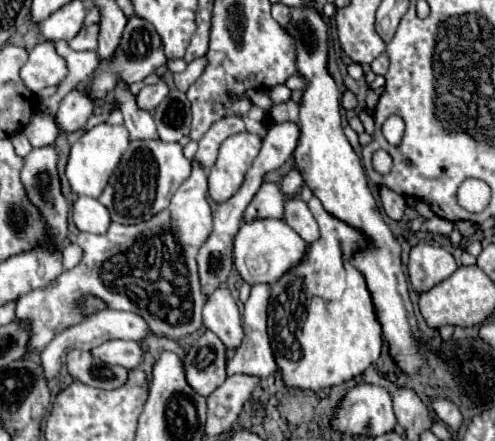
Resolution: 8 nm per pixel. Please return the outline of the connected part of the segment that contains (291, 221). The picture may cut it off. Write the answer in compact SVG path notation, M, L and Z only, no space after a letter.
M290 199L286 201L284 209L284 221L306 241L312 243L318 237L318 223L308 211L308 205L302 199Z

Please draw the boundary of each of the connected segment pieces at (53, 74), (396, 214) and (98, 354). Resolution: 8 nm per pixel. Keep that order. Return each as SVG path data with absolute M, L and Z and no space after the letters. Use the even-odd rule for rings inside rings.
M44 41L30 51L30 57L20 71L20 77L28 85L28 89L32 89L32 93L38 93L44 87L58 85L66 73L68 69L64 57L58 55L52 41Z
M384 187L380 189L380 199L382 199L386 215L394 221L400 221L404 215L404 209L406 209L406 199L398 193L392 193L390 189L384 189Z
M110 339L90 351L92 357L102 359L112 365L122 365L126 369L134 369L142 361L142 349L136 341L122 341Z

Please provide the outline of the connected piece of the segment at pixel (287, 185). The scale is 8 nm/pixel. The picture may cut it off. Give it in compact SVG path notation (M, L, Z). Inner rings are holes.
M292 167L290 173L282 179L282 193L286 197L294 197L294 195L298 195L302 191L302 187L304 187L302 175L300 175L300 171L296 167Z

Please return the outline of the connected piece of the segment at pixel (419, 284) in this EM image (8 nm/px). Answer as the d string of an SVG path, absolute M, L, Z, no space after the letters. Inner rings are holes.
M416 245L410 251L410 261L408 261L408 275L414 291L426 293L446 277L450 277L458 269L454 257L434 245Z

